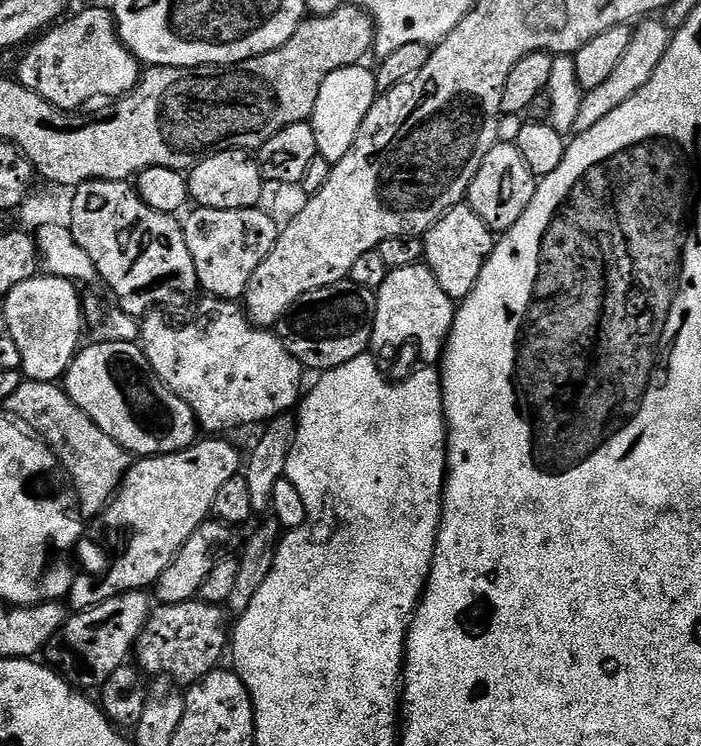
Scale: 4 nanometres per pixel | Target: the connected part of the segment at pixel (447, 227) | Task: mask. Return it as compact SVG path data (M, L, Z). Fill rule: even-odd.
M466 202L455 204L450 211L442 214L434 226L430 226L422 237L424 241L423 263L432 271L434 278L438 278L438 286L446 290L446 294L453 302L463 302L474 290L478 282L478 274L482 274L482 266L492 253L492 247L497 242L497 237L474 214L472 207Z

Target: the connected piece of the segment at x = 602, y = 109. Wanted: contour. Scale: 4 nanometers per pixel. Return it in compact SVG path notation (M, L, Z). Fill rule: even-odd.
M645 18L639 21L632 28L630 46L626 46L626 54L623 54L622 60L615 67L610 78L607 78L602 86L583 93L575 131L581 133L590 130L590 126L602 122L602 118L606 118L606 114L618 110L618 106L622 106L622 102L626 102L626 98L638 94L638 90L642 90L642 86L646 86L646 82L650 82L650 74L654 74L654 70L658 70L658 62L662 62L672 38L673 33L669 32L663 19Z

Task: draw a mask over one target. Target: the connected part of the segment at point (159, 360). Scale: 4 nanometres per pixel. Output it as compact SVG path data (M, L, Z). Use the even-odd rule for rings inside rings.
M205 295L204 301L200 304L200 317L193 324L188 324L185 328L172 329L168 324L155 324L154 321L145 319L144 324L144 340L142 339L142 351L148 365L152 367L156 377L166 386L170 386L174 390L174 394L178 394L178 398L182 398L182 402L186 402L186 406L190 406L190 410L194 410L197 425L201 429L204 428L208 434L228 434L231 428L240 428L243 424L260 424L263 425L269 420L273 420L275 416L282 416L291 413L297 407L298 401L302 396L302 387L300 388L300 372L302 373L302 365L290 354L290 350L286 350L286 346L281 342L280 337L275 331L267 328L258 328L251 323L248 318L247 311L235 300L221 300L219 296Z

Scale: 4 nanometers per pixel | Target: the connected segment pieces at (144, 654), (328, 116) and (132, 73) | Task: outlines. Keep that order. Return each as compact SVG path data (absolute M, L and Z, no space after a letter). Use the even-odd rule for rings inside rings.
M199 598L153 607L142 634L136 639L135 663L149 677L171 678L180 686L197 684L206 674L216 671L223 661L220 659L223 656L225 659L229 651L228 619L229 613L221 605L208 604Z
M364 67L334 70L334 74L330 74L326 82L322 82L322 90L318 90L318 102L314 102L310 123L318 142L318 154L331 165L350 154L350 146L354 146L362 122L366 114L370 114L372 103L378 98L376 73L371 67Z
M84 8L77 16L71 16L61 19L23 49L24 57L16 68L15 79L64 112L75 112L101 98L119 98L131 92L140 82L142 65L133 52L121 42L113 9Z

